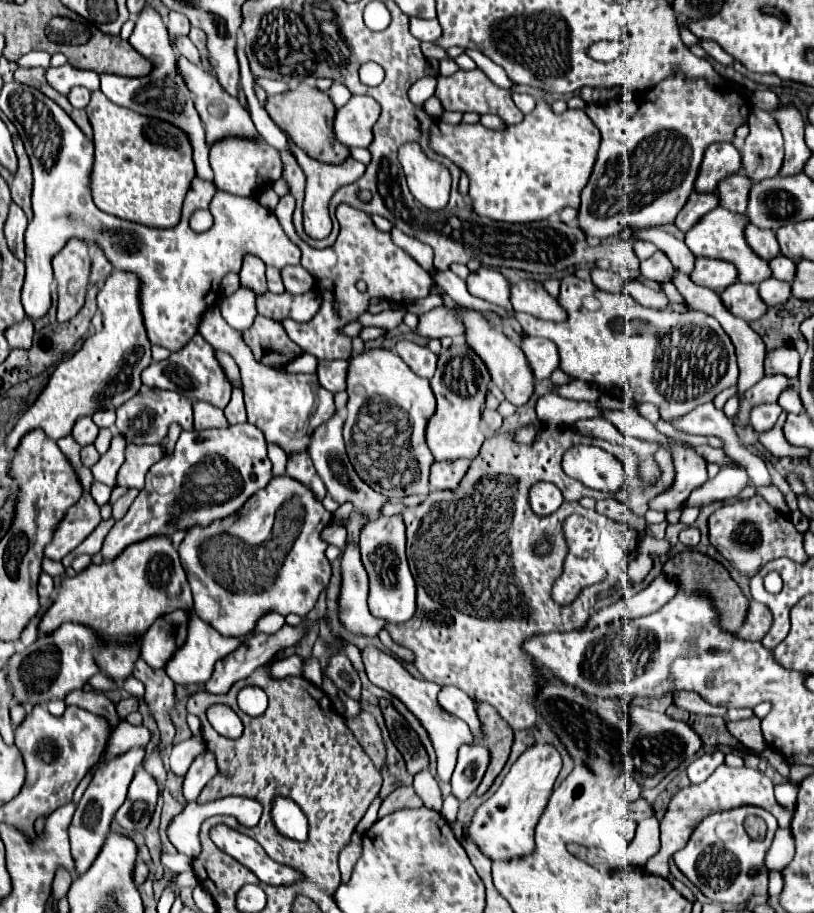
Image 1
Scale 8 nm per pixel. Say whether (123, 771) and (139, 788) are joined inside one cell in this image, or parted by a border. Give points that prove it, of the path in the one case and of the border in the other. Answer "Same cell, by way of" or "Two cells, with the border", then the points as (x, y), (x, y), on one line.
Two cells, with the border (114, 820), (116, 811), (120, 809), (126, 800), (130, 783), (136, 771), (143, 766)

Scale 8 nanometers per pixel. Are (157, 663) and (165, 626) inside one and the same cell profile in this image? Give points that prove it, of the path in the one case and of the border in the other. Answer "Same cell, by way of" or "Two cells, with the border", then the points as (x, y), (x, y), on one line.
Same cell, by way of (158, 645)

